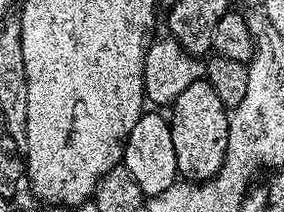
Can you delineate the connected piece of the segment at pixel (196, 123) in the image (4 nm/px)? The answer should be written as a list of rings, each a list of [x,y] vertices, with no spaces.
[[[199,80],[183,89],[171,104],[170,111],[177,175],[189,182],[204,182],[222,168],[228,143],[229,107],[218,100],[218,92],[210,88],[207,80]]]

